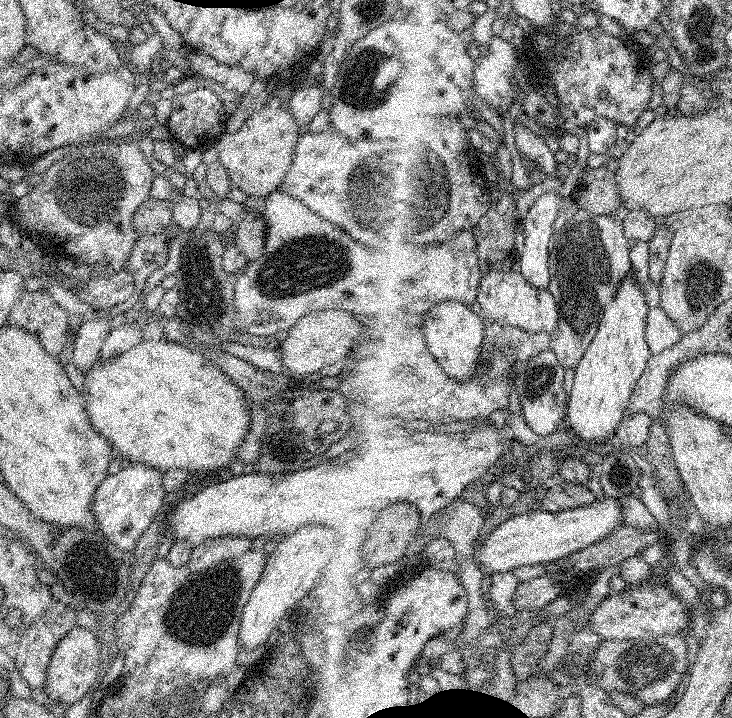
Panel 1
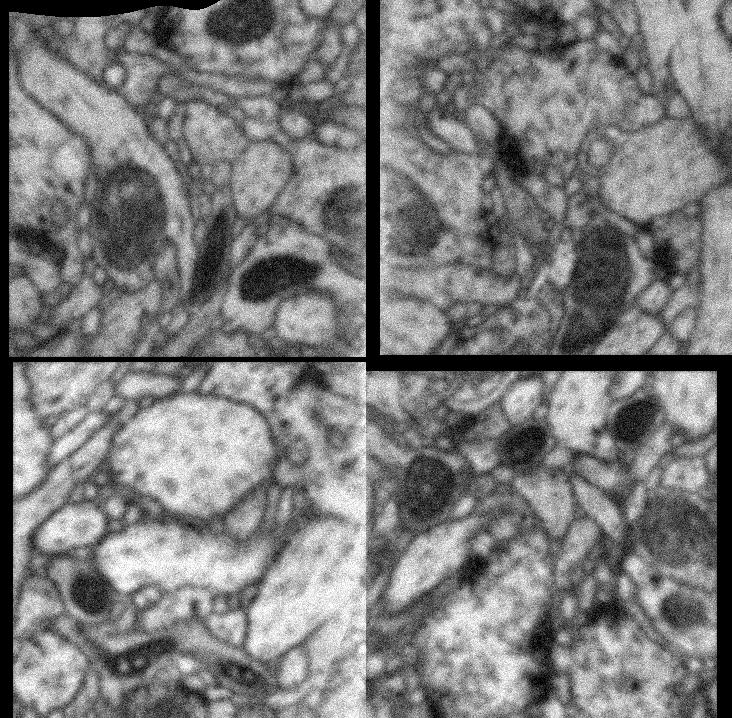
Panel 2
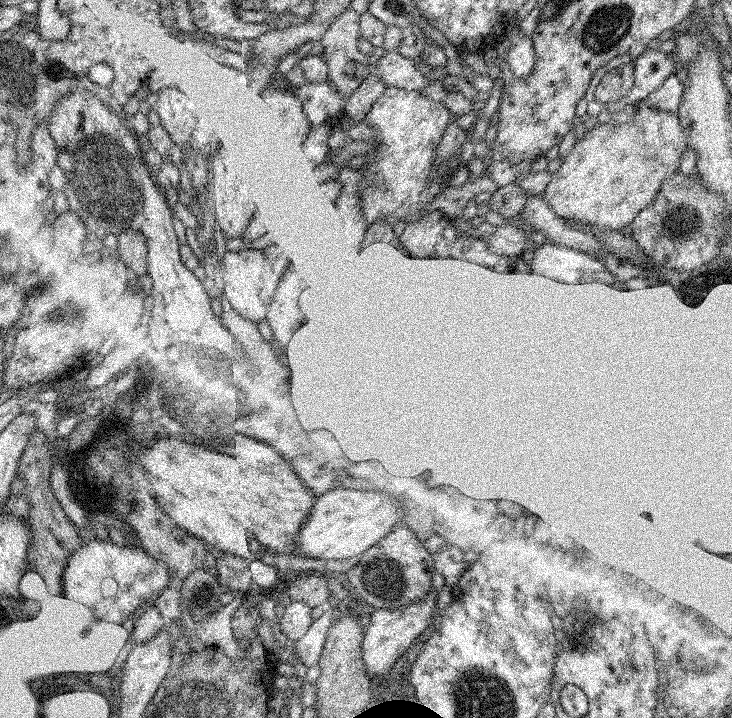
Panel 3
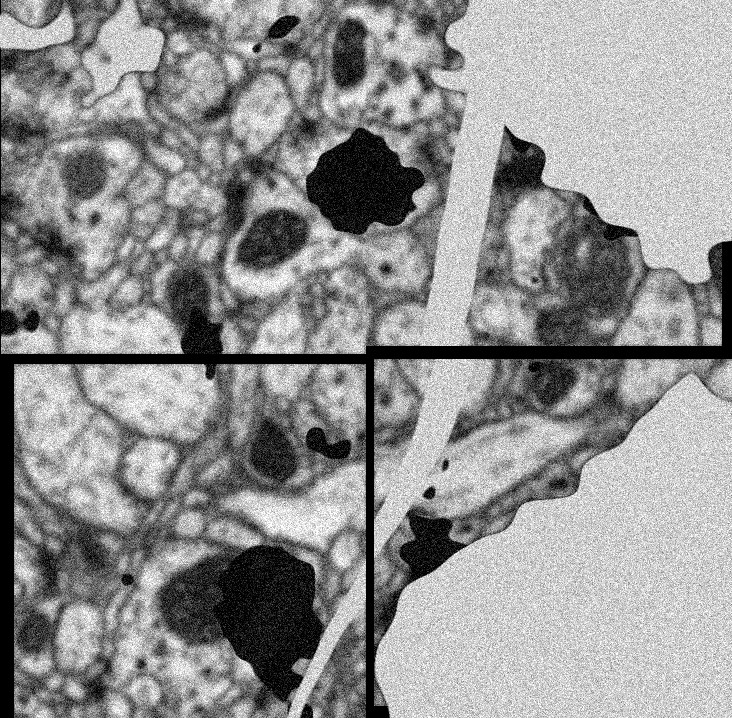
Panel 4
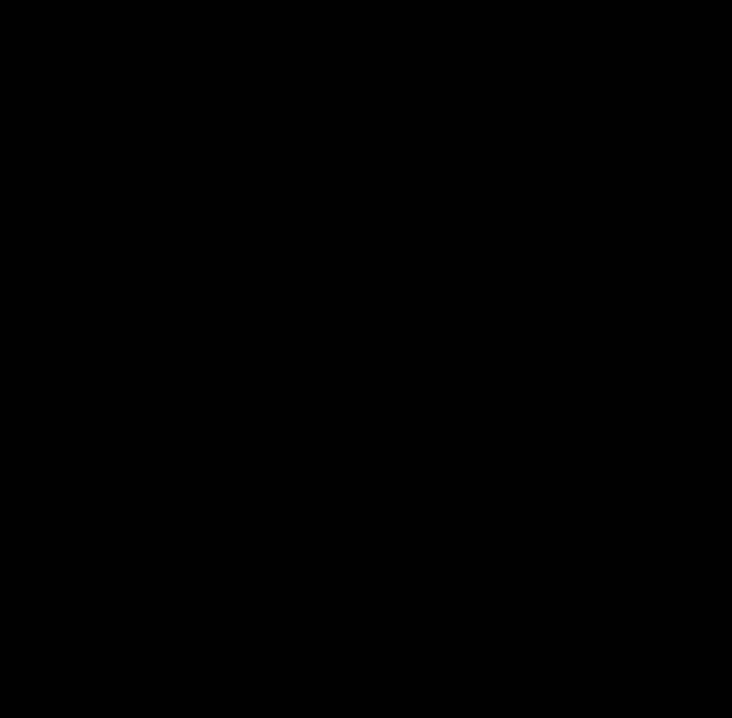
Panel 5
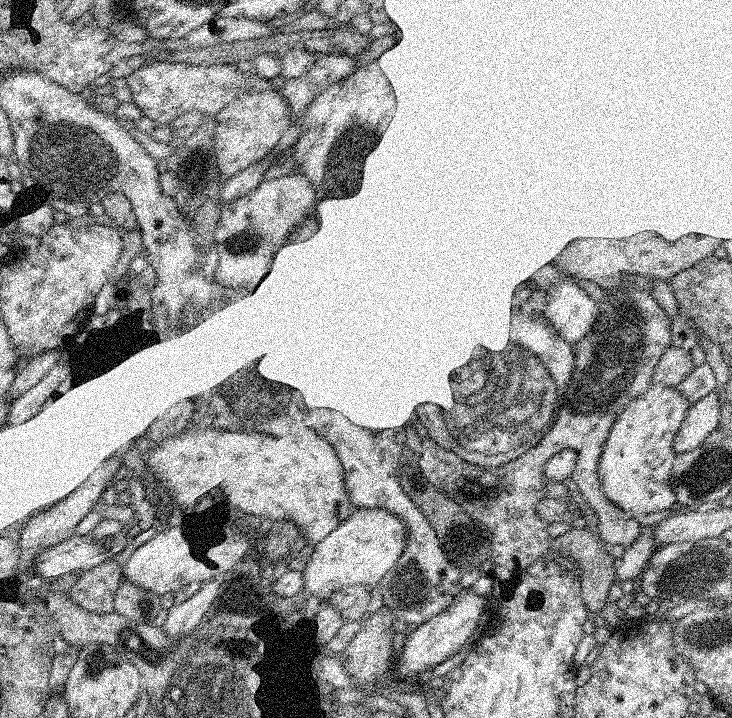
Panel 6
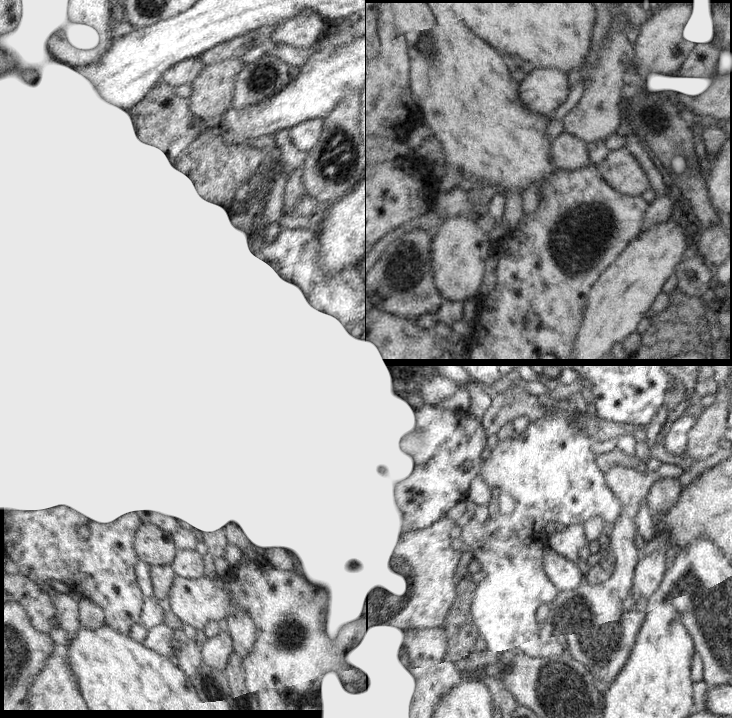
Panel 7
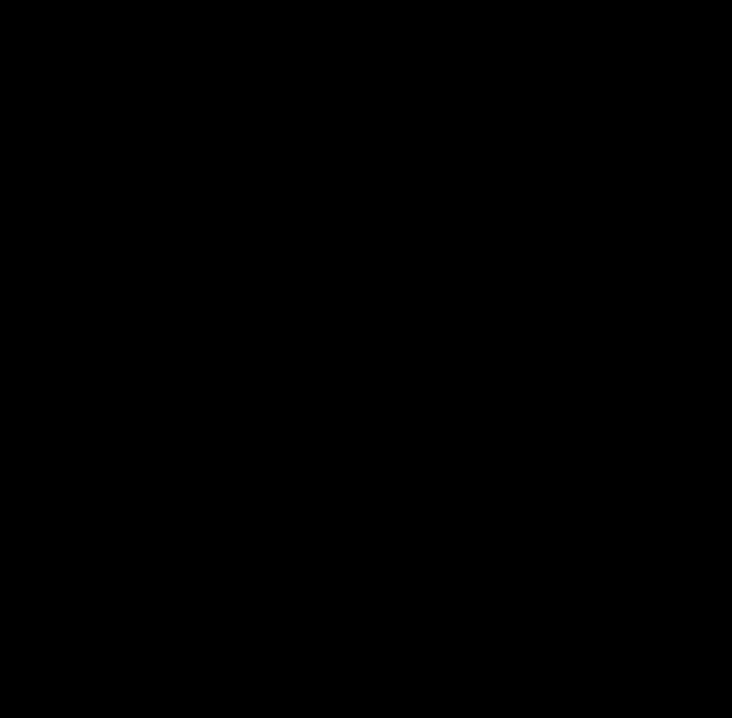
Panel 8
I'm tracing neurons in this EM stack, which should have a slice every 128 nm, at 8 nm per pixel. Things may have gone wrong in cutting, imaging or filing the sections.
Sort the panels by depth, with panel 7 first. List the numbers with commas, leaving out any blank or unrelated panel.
7, 4, 1, 2, 6, 3

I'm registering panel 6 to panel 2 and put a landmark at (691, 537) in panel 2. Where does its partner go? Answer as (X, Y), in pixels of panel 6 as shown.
(725, 577)

